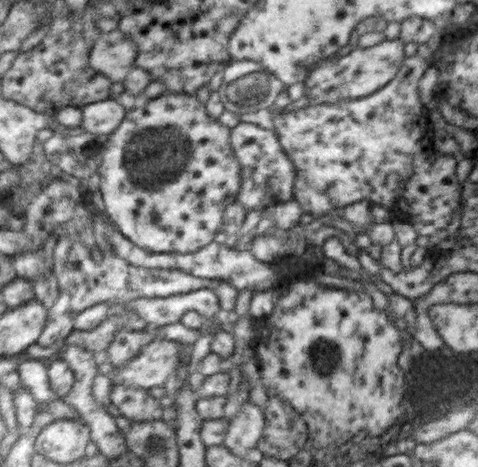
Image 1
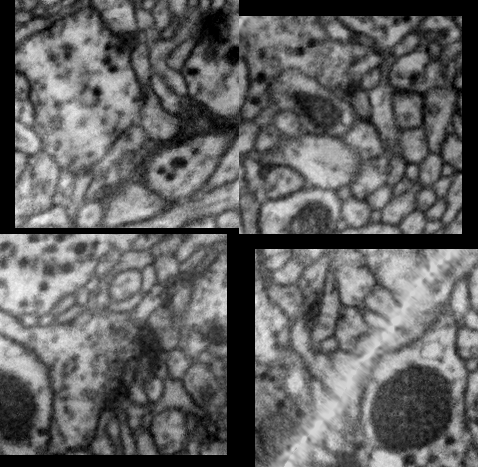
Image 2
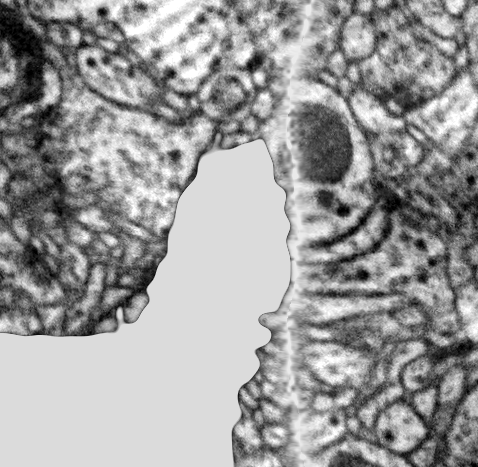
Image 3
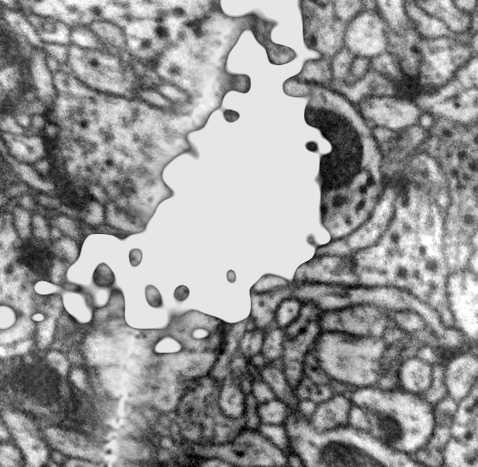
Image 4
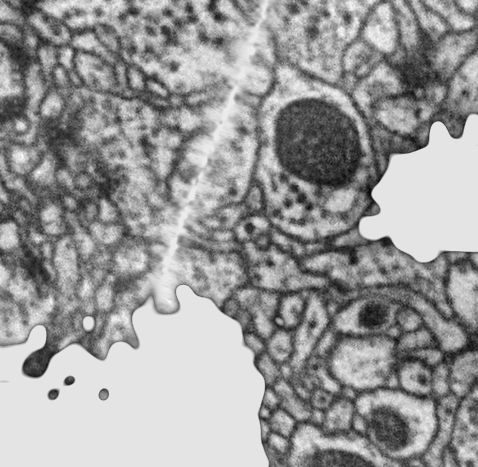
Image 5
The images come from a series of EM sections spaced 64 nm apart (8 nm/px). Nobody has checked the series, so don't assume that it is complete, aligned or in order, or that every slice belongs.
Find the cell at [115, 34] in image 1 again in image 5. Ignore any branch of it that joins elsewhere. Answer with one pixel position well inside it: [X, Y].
[382, 31]

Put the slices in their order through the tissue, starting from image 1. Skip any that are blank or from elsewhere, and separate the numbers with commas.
1, 3, 4, 5, 2

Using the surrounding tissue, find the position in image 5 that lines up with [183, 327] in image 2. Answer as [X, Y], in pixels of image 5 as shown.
[32, 110]

